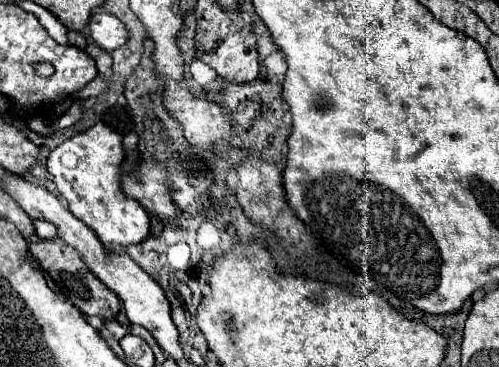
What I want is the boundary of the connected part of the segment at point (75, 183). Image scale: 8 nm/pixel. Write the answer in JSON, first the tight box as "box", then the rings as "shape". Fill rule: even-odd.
{"box":[48,122,150,250],"shape":[[[96,122],[92,128],[68,138],[56,146],[48,156],[48,172],[58,192],[68,200],[70,212],[90,226],[108,250],[116,244],[138,244],[150,234],[150,216],[142,204],[128,198],[122,192],[122,162],[126,152],[122,148],[122,136],[108,128],[104,122]]]}

